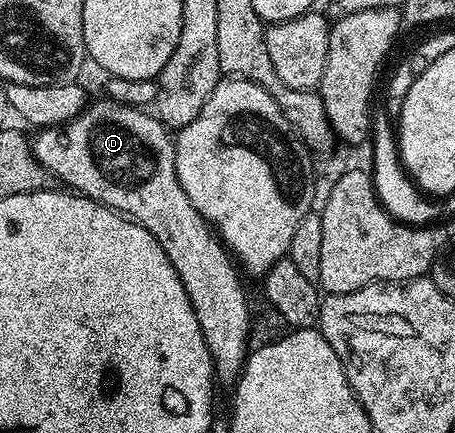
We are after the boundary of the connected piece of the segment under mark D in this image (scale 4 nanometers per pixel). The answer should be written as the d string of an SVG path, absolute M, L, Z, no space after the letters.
M110 99L102 100L92 100L82 113L64 125L38 130L34 134L36 137L33 137L35 158L50 169L52 178L59 180L60 177L68 190L88 197L90 201L108 205L124 217L130 217L145 227L153 239L157 239L161 251L165 251L169 263L173 263L173 271L177 271L181 287L185 287L189 295L193 315L197 315L201 335L211 356L214 380L218 384L220 381L223 385L234 387L239 383L243 365L249 356L247 345L251 332L251 309L247 305L247 293L239 282L240 270L233 264L228 250L207 220L199 214L197 207L193 207L193 203L189 203L189 195L185 195L177 179L175 142L168 127L157 116L143 109L134 109L131 105L122 105Z

